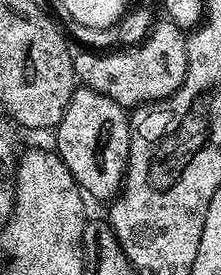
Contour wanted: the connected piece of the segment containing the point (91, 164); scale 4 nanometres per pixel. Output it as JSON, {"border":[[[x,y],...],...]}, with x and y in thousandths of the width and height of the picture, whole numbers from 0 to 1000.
{"border":[[[362,309],[321,342],[294,422],[244,462],[249,531],[294,611],[339,644],[380,709],[502,727],[534,709],[575,629],[575,556],[593,535],[584,415],[484,349]]]}

